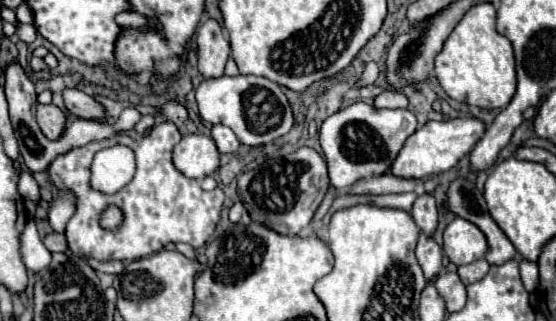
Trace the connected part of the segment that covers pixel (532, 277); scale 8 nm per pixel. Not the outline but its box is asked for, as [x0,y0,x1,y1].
[521,261,539,293]

